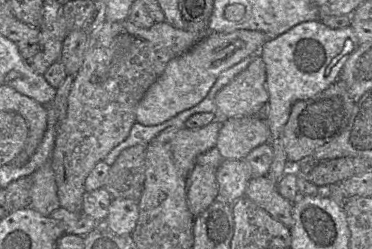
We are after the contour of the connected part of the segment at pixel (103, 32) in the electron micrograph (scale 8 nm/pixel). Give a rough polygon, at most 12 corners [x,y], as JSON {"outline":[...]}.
{"outline":[[105,21],[89,34],[51,166],[60,207],[129,136],[170,60],[210,31]]}

